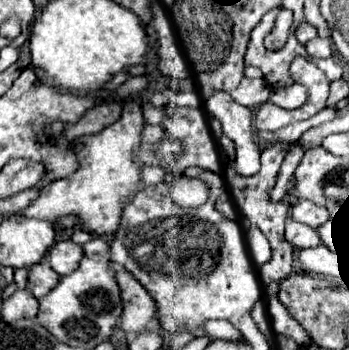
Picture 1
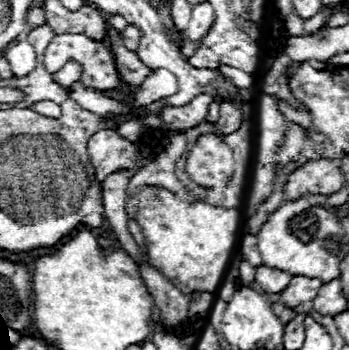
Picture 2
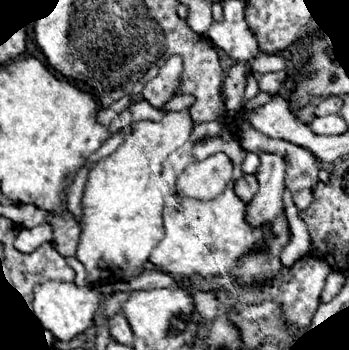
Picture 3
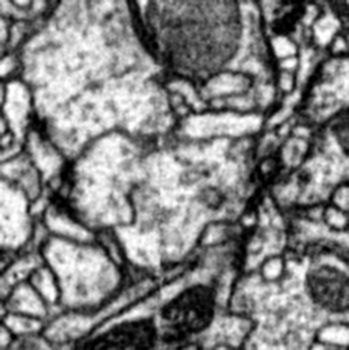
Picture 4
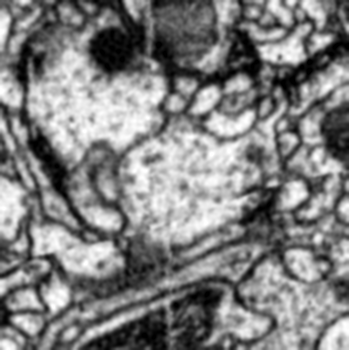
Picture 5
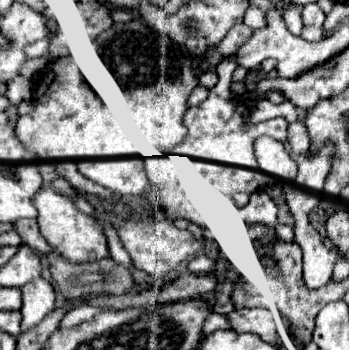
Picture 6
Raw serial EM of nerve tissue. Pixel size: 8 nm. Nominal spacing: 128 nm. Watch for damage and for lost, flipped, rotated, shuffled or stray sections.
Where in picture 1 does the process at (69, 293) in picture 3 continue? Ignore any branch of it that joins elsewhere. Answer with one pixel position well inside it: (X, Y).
(20, 244)

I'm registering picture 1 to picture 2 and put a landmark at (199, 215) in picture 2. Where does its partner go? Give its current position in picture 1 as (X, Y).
(149, 171)

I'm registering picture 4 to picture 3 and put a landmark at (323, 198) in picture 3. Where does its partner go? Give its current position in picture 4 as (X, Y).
(285, 277)

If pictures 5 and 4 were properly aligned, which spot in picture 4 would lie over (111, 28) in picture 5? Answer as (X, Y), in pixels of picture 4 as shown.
(121, 25)

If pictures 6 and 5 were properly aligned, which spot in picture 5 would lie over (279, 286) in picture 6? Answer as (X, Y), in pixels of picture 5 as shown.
(284, 297)

